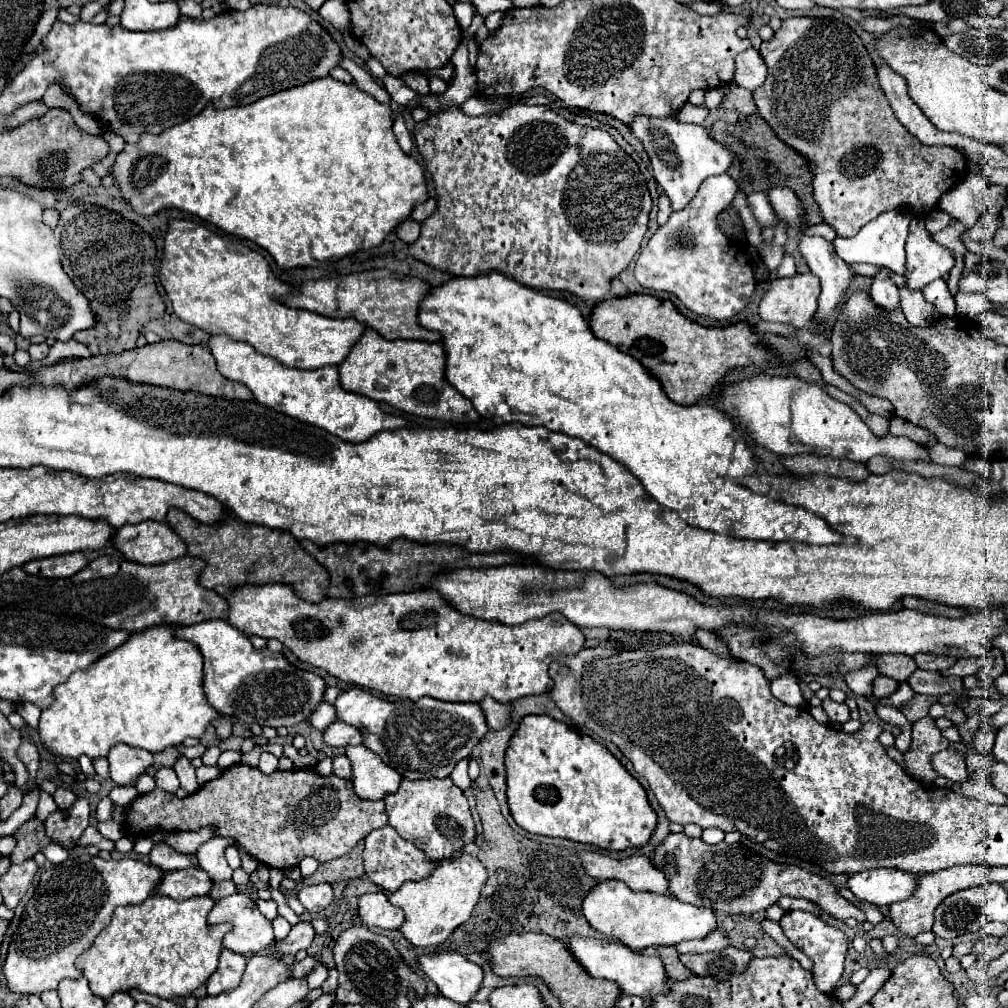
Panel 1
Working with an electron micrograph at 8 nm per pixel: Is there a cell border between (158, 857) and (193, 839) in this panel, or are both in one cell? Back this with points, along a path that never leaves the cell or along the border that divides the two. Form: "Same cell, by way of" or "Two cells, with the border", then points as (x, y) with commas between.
Two cells, with the border (161, 841), (162, 843), (165, 843), (166, 845), (172, 847), (174, 851), (188, 855), (196, 854)

